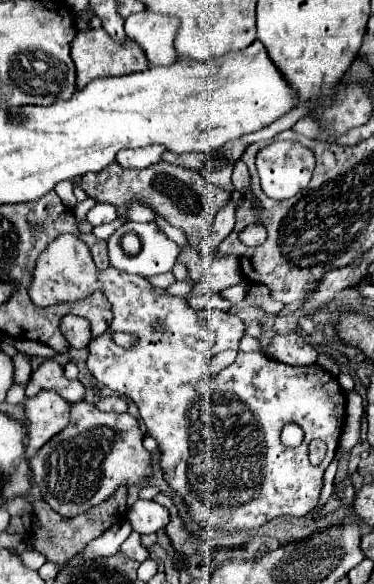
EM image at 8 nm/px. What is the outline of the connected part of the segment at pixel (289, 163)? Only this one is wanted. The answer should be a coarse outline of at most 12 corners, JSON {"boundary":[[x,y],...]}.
{"boundary":[[272,142],[256,154],[264,194],[302,192],[316,166],[300,142]]}

